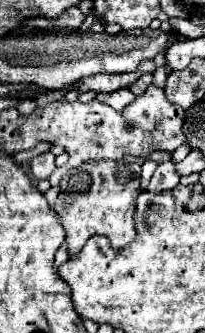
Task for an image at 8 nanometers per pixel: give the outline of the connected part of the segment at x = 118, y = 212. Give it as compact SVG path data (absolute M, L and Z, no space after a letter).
M86 161L80 167L70 169L60 181L60 195L54 203L60 223L66 231L68 251L76 255L90 235L106 235L112 247L128 245L134 235L134 211L136 211L136 197L140 195L140 179L142 169L136 163L126 161Z

